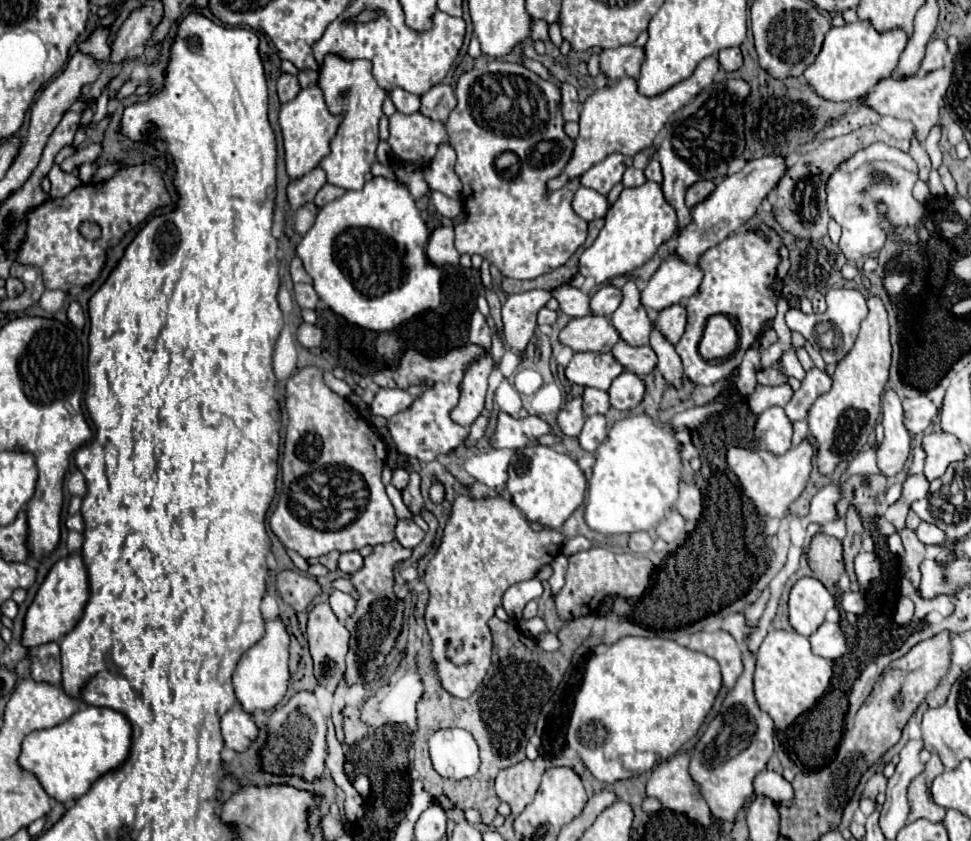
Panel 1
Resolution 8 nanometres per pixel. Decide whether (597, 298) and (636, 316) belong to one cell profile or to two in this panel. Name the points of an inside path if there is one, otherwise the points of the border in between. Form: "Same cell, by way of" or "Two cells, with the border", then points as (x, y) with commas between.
Two cells, with the border (610, 317), (613, 315), (613, 312), (615, 312), (615, 310), (617, 310), (617, 308), (619, 308), (619, 306), (621, 305), (622, 288)

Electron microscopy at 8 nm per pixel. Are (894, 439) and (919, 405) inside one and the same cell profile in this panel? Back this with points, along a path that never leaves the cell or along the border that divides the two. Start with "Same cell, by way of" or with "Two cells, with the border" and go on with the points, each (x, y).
Two cells, with the border (902, 398), (902, 407), (904, 410), (905, 417), (904, 423), (907, 427), (907, 430), (909, 430), (909, 432), (914, 437)

